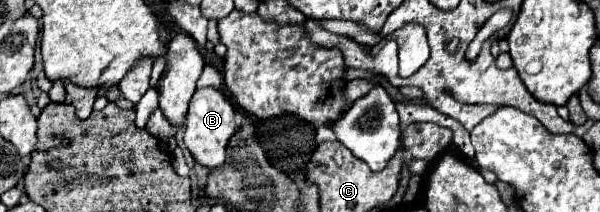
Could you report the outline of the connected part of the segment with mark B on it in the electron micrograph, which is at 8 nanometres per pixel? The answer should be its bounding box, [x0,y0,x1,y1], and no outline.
[185,87,237,169]

